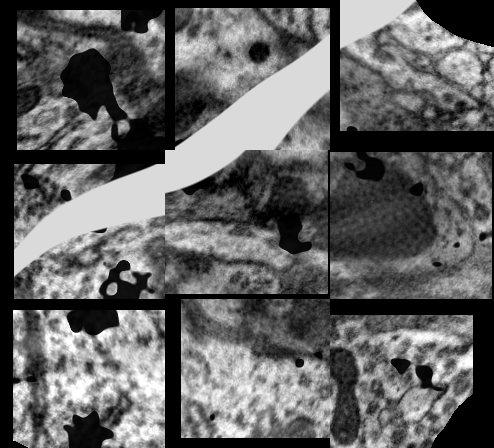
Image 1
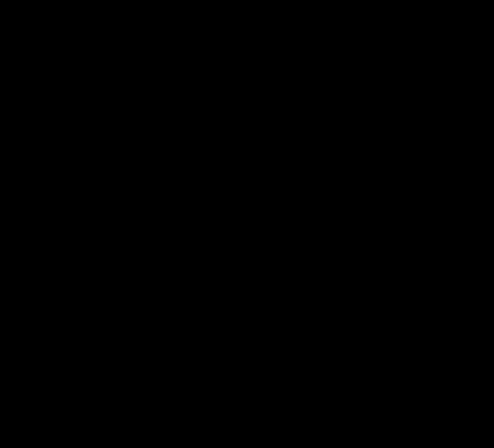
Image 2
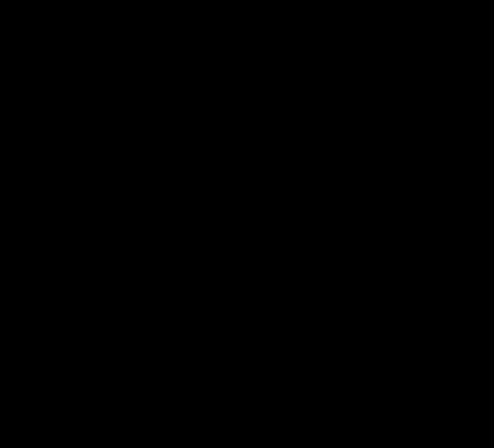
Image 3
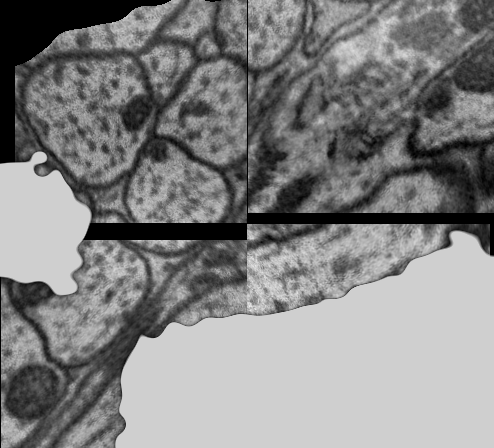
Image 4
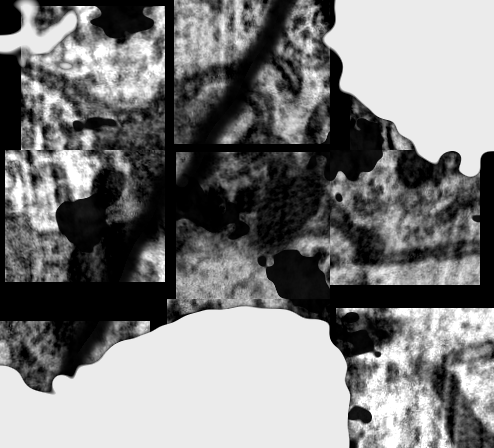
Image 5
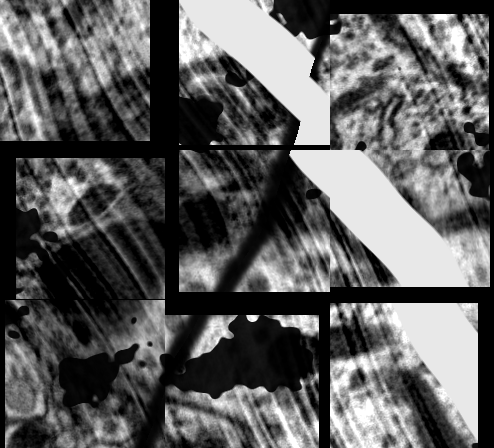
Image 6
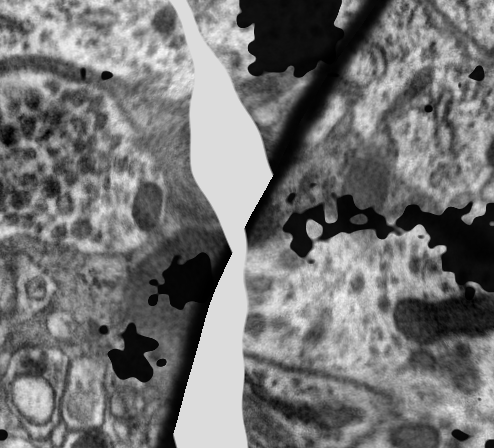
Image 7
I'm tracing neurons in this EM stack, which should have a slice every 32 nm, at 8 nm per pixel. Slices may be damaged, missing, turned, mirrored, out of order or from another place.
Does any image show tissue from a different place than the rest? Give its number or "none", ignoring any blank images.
4

